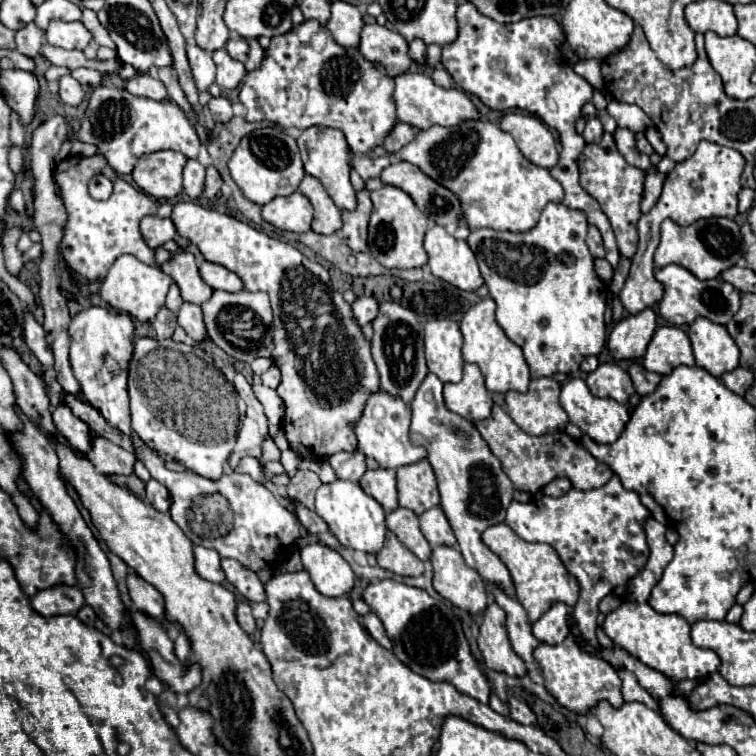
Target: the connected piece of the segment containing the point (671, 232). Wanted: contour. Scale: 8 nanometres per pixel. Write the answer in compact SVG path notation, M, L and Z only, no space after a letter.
M708 218L708 220L698 220L692 226L680 226L672 220L664 220L662 240L654 254L654 266L664 268L668 264L684 266L698 280L718 278L720 272L730 266L744 266L740 226L732 218Z

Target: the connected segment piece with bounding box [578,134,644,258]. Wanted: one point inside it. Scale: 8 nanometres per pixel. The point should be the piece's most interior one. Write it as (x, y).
(604, 174)

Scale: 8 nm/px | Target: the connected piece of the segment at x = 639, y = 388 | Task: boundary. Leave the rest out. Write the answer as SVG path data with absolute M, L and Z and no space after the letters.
M632 364L630 368L628 368L628 372L630 372L630 376L632 376L632 382L634 382L634 388L636 388L636 392L638 392L638 396L648 396L648 394L652 394L654 390L656 390L656 386L660 384L660 374L656 374L656 372L648 372L644 366L640 366L640 364Z

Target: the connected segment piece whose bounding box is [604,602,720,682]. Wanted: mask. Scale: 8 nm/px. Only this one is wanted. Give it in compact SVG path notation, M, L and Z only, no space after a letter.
M622 602L614 612L606 616L604 632L616 646L626 650L630 656L638 658L644 666L664 674L672 682L710 676L720 666L720 658L716 652L694 646L690 638L690 624L682 616L658 614L648 604Z

